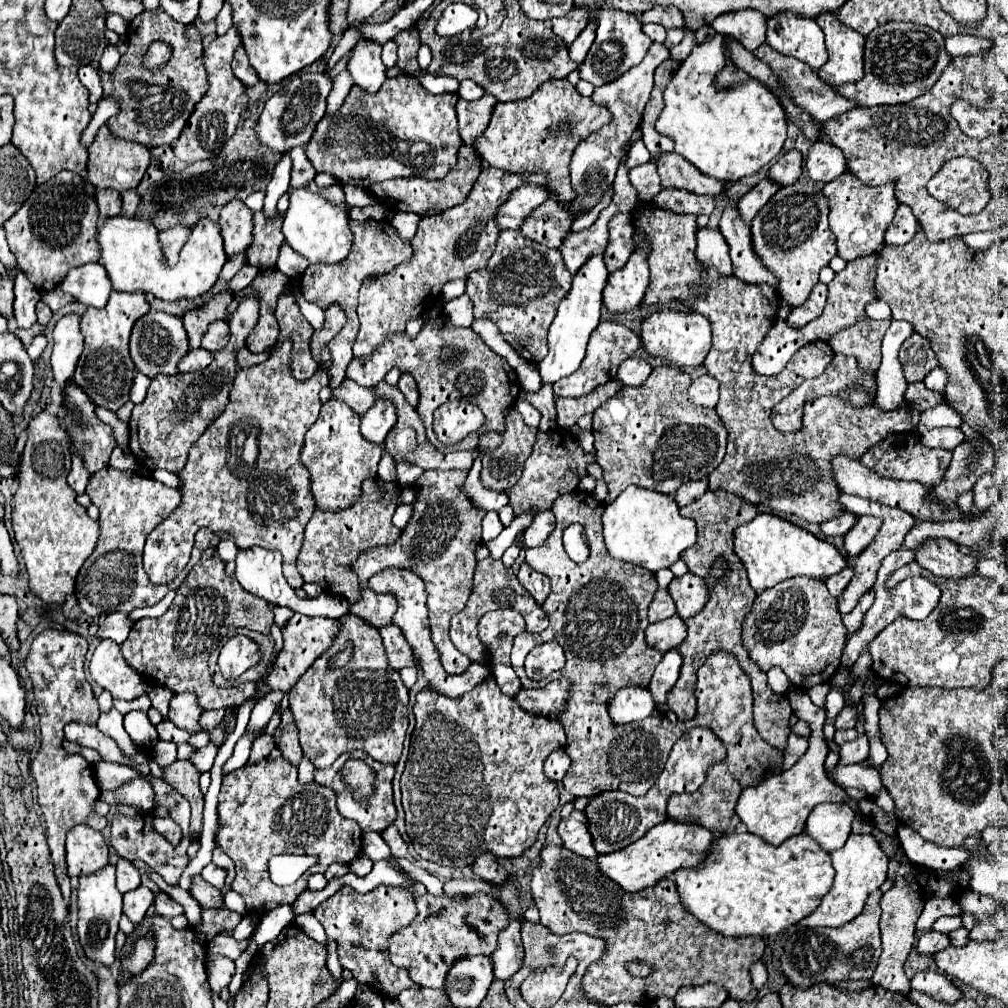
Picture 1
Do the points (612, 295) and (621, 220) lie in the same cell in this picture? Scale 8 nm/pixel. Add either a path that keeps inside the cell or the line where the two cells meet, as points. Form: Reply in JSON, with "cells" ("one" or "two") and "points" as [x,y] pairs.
{"cells":"two","points":[[610,273],[616,272],[625,266],[629,258],[634,254],[636,244]]}

